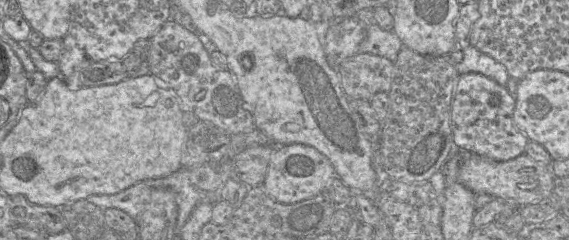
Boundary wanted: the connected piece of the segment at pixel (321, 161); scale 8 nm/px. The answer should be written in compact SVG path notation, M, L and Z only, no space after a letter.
M304 144L278 146L271 155L262 186L266 193L282 204L294 204L324 192L336 176L330 161L319 151Z

